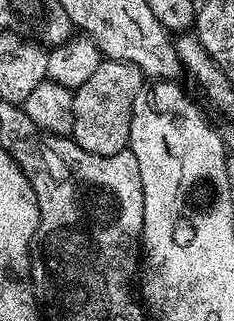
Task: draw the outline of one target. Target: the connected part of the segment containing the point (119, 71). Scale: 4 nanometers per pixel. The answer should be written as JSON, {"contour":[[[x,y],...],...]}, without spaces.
{"contour":[[[100,61],[97,72],[85,80],[85,84],[78,86],[73,92],[73,128],[70,137],[85,152],[93,152],[97,156],[113,156],[117,152],[128,149],[131,141],[131,121],[135,115],[135,104],[140,101],[145,76],[141,68],[137,68],[128,62]]]}

